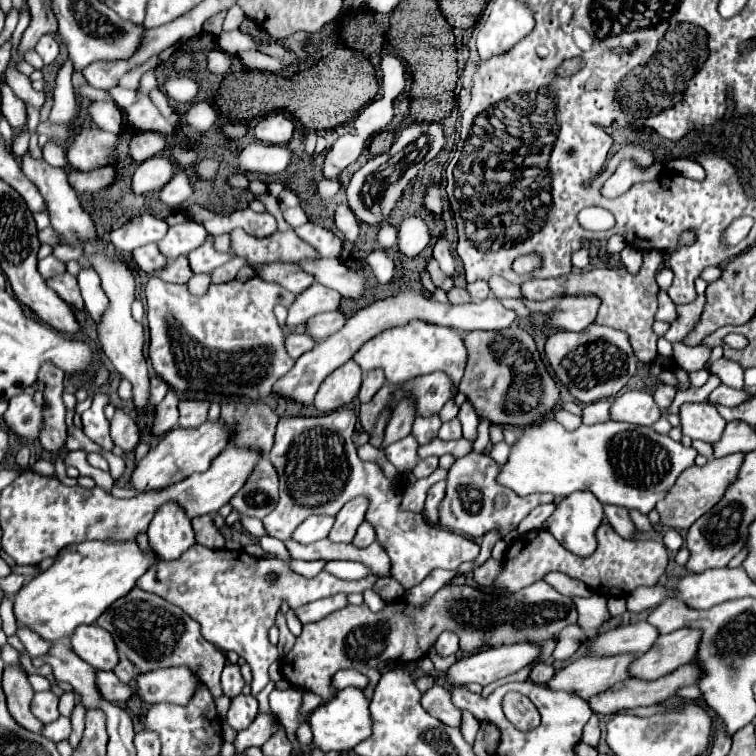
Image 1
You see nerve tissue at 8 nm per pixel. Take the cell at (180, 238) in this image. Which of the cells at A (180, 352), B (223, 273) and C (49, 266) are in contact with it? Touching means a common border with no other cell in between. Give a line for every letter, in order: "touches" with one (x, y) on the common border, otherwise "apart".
A: apart
B: apart
C: apart

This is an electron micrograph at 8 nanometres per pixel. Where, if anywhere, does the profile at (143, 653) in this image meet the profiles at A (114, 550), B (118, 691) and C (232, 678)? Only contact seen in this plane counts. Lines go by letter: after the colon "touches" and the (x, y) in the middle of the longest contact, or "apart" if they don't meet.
A: touches (114, 602)
B: apart
C: touches (220, 677)

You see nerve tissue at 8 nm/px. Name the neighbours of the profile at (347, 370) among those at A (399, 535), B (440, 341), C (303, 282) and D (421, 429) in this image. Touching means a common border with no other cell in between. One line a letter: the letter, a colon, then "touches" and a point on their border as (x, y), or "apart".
A: touches (336, 409)
B: touches (358, 364)
C: apart
D: apart

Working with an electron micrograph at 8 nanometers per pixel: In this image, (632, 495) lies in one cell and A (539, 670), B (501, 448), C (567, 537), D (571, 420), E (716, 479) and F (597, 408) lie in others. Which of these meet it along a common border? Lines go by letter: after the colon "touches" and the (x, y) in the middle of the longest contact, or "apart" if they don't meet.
A: apart
B: touches (508, 457)
C: touches (584, 490)
D: touches (565, 426)
E: touches (673, 484)
F: touches (595, 422)

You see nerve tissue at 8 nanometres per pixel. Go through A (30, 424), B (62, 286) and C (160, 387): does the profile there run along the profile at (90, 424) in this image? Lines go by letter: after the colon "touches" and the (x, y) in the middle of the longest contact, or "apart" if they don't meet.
A: apart
B: apart
C: apart

